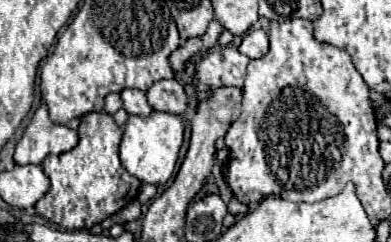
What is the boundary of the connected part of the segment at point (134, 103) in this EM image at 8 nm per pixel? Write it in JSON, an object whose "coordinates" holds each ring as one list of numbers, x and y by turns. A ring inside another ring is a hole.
{"coordinates":[[123,89,119,95,121,95,121,101,123,101,123,109,129,115,149,115,153,111,147,103,145,93,139,91,139,89]]}

